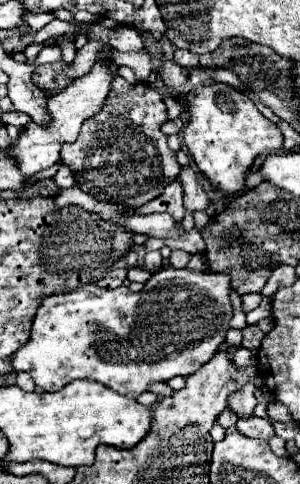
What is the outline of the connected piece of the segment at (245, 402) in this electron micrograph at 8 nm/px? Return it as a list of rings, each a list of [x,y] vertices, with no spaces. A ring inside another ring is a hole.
[[[250,382],[250,384],[244,384],[244,388],[240,388],[238,392],[234,392],[234,396],[230,396],[228,406],[230,406],[230,410],[236,412],[240,418],[250,418],[250,416],[252,416],[254,408],[256,408],[254,390],[256,390],[256,386]]]

